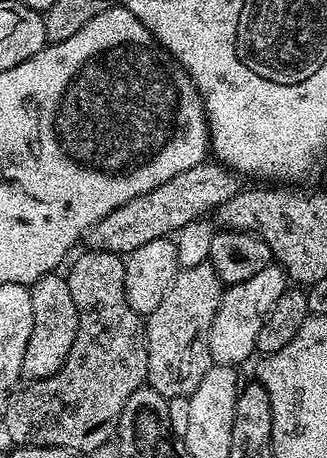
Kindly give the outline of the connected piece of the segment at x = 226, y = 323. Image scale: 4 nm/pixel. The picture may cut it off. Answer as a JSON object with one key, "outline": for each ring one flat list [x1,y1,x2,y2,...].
{"outline":[[273,263,246,279,246,283,229,285,221,292,214,323,210,323,210,355,215,364,240,367,248,356,256,353,258,331,262,331,262,323,266,323,274,303,278,303,289,285,288,274]]}

